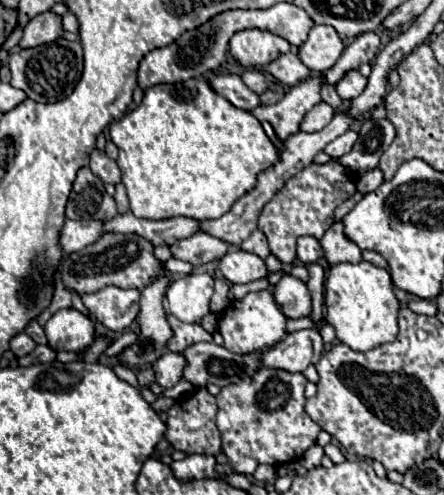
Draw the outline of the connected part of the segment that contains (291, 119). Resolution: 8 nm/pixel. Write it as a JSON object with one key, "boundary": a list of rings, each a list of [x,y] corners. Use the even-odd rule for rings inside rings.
{"boundary":[[[312,75],[304,81],[300,81],[298,85],[294,85],[282,101],[278,101],[276,105],[270,107],[256,107],[250,113],[256,119],[266,119],[270,121],[270,125],[276,131],[277,142],[286,141],[292,133],[298,133],[298,125],[304,119],[304,115],[320,103],[320,89],[324,85],[324,77],[322,75]]]}

